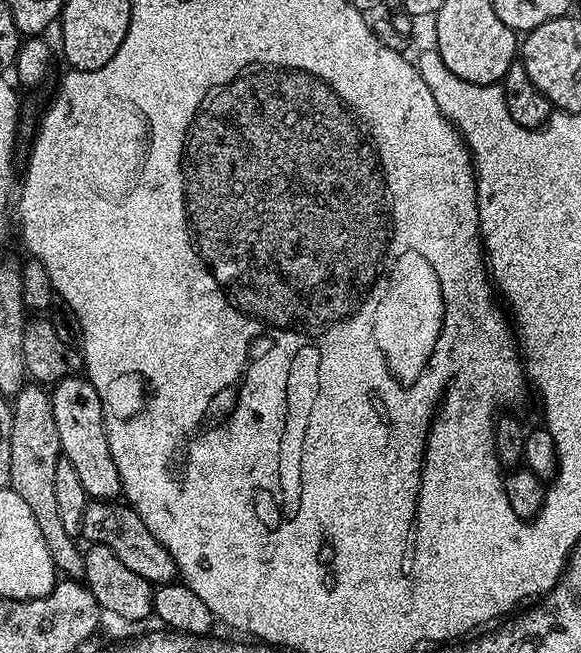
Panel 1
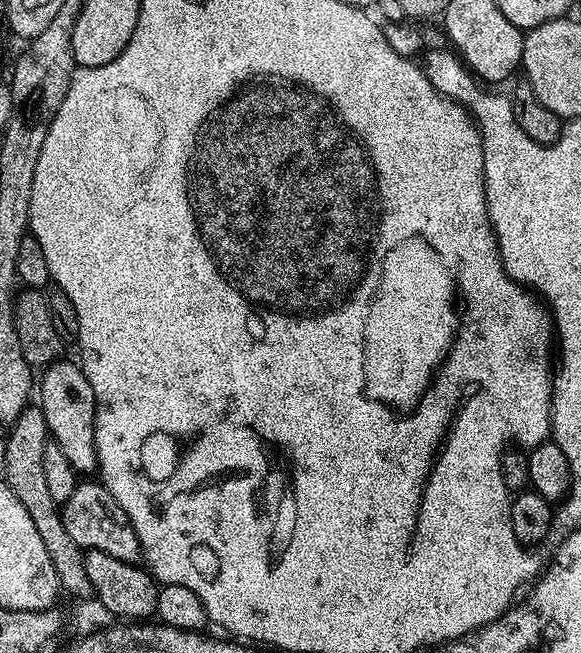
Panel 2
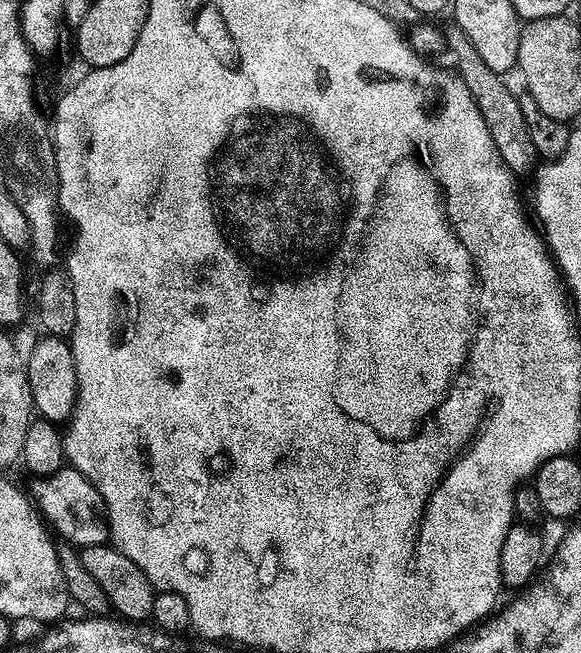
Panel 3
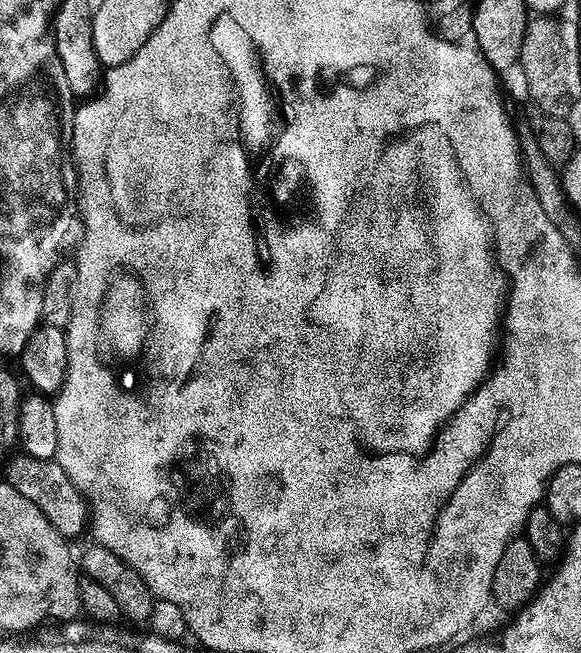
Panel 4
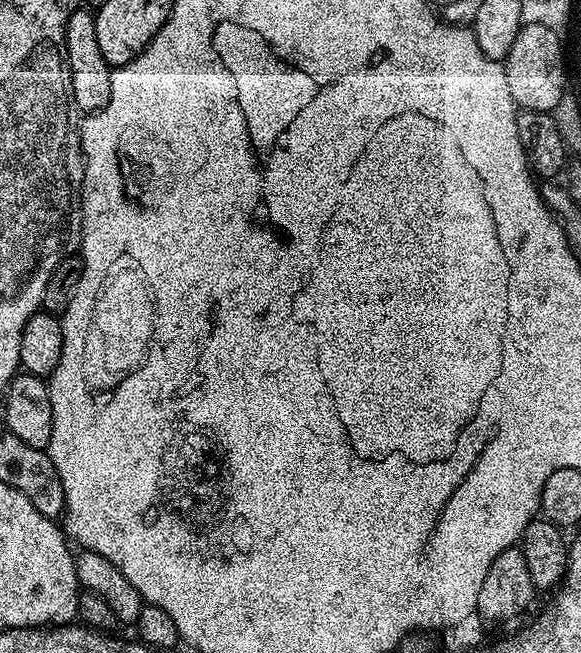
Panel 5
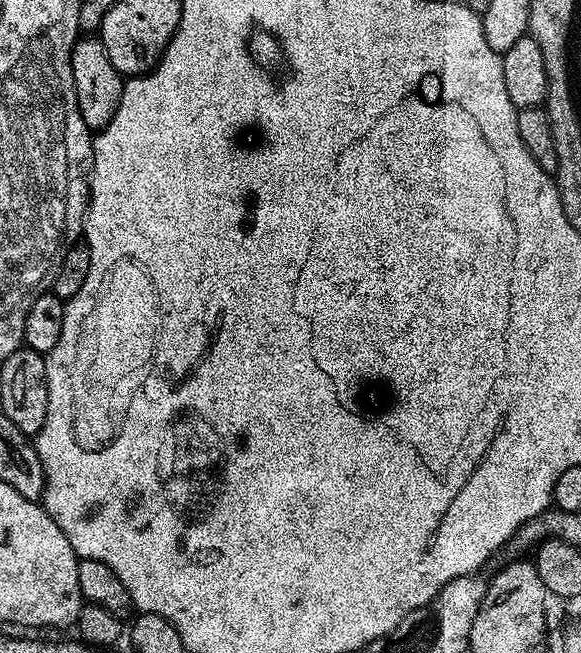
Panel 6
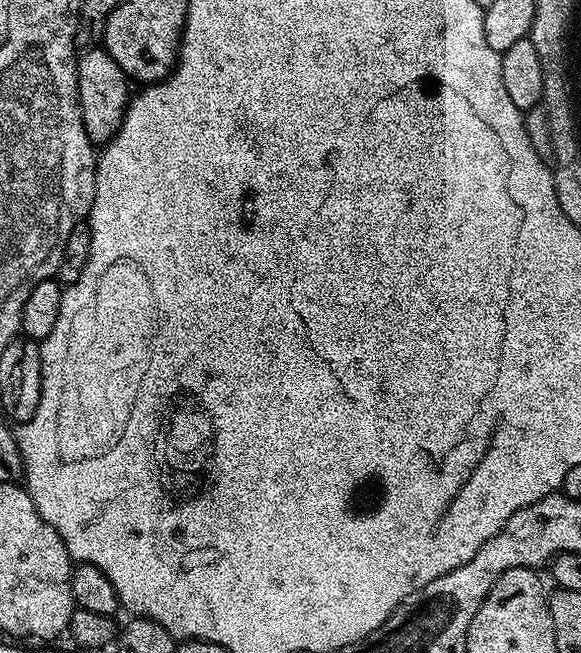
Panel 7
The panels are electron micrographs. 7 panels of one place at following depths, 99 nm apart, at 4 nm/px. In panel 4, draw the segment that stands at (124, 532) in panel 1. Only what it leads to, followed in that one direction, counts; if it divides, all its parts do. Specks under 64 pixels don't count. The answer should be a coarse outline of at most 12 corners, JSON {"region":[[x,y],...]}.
{"region":[[23,454],[8,483],[65,538],[90,524],[88,499],[55,460]]}

